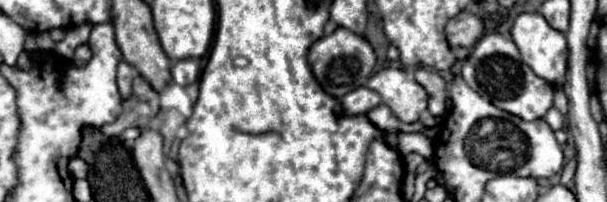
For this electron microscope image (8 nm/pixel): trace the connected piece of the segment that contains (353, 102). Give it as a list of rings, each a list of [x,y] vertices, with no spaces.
[[[358,87],[352,93],[342,97],[342,107],[348,115],[364,115],[366,117],[380,103],[382,103],[380,95],[376,91],[366,89],[366,87]]]

